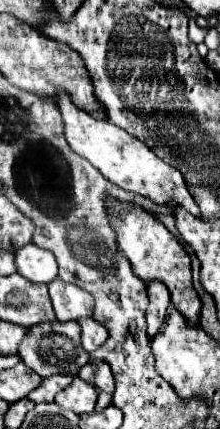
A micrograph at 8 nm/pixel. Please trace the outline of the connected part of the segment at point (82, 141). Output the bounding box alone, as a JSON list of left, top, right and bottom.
[57,93,201,217]

